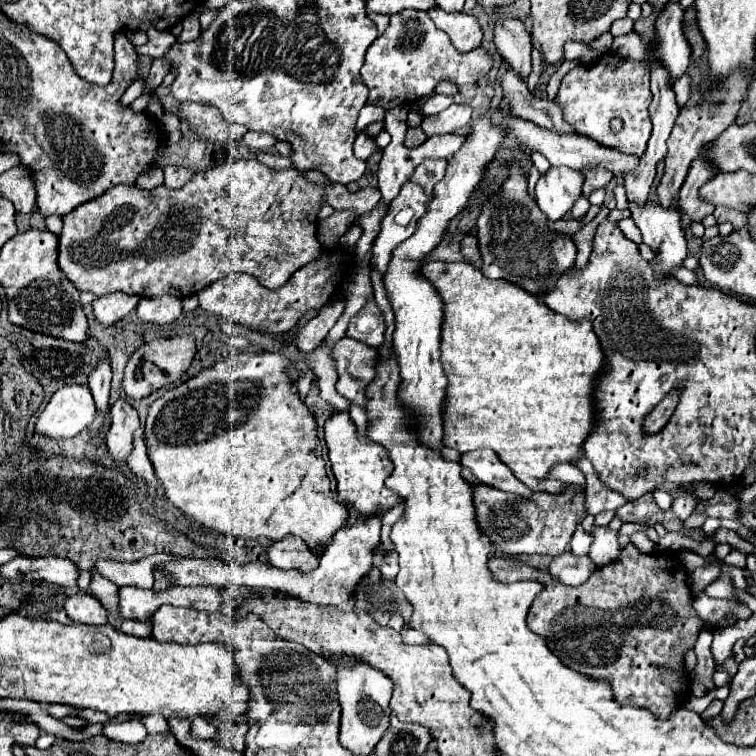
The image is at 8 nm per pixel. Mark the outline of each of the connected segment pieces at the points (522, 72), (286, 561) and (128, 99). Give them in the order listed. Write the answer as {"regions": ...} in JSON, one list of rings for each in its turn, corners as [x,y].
{"regions":[[[[505,19],[501,23],[495,25],[495,47],[497,53],[511,65],[511,71],[517,73],[519,79],[527,81],[527,77],[531,75],[531,35],[525,31],[525,25],[517,19]]],[[[285,537],[281,541],[275,541],[267,547],[265,553],[267,553],[267,561],[279,569],[298,568],[303,572],[309,572],[319,564],[317,553],[311,551],[297,537]]],[[[138,79],[136,81],[133,82],[133,84],[131,84],[126,91],[124,92],[124,94],[122,95],[121,99],[120,99],[120,103],[123,106],[128,106],[130,105],[135,99],[137,99],[138,97],[140,97],[143,94],[144,91],[144,84],[145,81],[143,79]]]]}

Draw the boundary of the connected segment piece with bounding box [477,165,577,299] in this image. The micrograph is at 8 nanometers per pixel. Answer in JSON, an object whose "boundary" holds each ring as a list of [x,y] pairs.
{"boundary":[[[511,167],[505,185],[493,193],[481,209],[477,219],[477,241],[481,253],[481,271],[489,279],[505,279],[513,285],[543,299],[553,291],[557,279],[561,279],[575,263],[577,247],[571,239],[553,239],[555,233],[547,229],[547,217],[535,205],[535,199],[527,195],[527,179],[519,167]]]}

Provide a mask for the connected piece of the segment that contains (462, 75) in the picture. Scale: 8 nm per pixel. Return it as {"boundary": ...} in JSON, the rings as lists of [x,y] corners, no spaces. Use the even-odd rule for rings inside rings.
{"boundary":[[[403,9],[395,15],[391,15],[391,25],[389,29],[379,35],[377,41],[367,49],[365,63],[361,67],[361,79],[369,87],[371,97],[381,99],[383,103],[371,103],[371,105],[381,105],[383,109],[391,109],[403,103],[413,103],[425,93],[431,93],[433,87],[441,79],[451,79],[463,97],[471,101],[475,97],[475,83],[481,75],[485,75],[491,69],[493,61],[489,53],[481,47],[469,51],[469,53],[459,53],[453,45],[451,39],[433,25],[433,21],[427,17],[427,13],[419,9]],[[409,27],[415,27],[415,39],[409,37]],[[409,37],[407,49],[405,49],[405,39]]]}

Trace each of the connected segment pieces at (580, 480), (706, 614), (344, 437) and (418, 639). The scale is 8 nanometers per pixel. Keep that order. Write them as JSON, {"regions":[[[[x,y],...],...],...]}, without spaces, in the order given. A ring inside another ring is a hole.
{"regions":[[[[557,463],[551,473],[549,473],[551,479],[557,479],[565,485],[581,485],[585,489],[587,481],[585,481],[585,475],[573,465],[573,463]]],[[[705,593],[695,595],[693,609],[697,611],[697,617],[707,625],[721,623],[729,613],[733,617],[739,617],[739,619],[751,617],[751,611],[745,603],[735,601],[735,599],[711,599]]],[[[349,411],[335,413],[325,421],[325,441],[329,447],[333,475],[337,479],[339,499],[351,505],[361,519],[371,519],[375,515],[381,515],[383,511],[399,503],[399,497],[395,497],[395,493],[387,489],[383,483],[393,471],[393,463],[389,461],[389,451],[383,449],[383,445],[367,443],[367,439],[363,439],[357,433],[357,427],[351,421]]],[[[405,628],[403,631],[401,631],[401,635],[403,641],[407,644],[421,645],[421,644],[429,643],[429,639],[424,633],[420,631],[414,631],[410,628]]]]}

